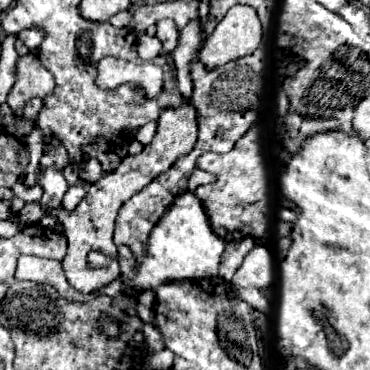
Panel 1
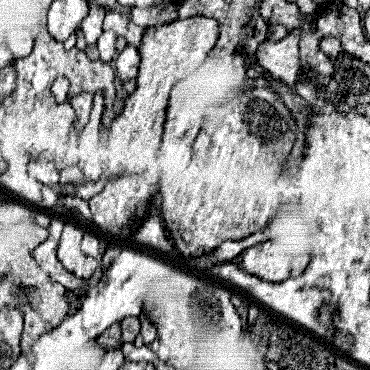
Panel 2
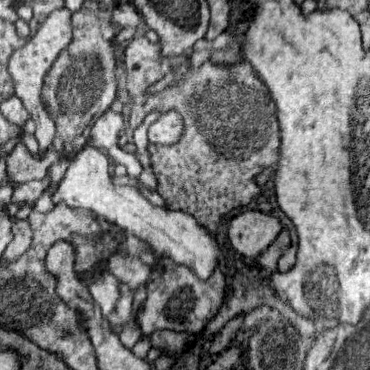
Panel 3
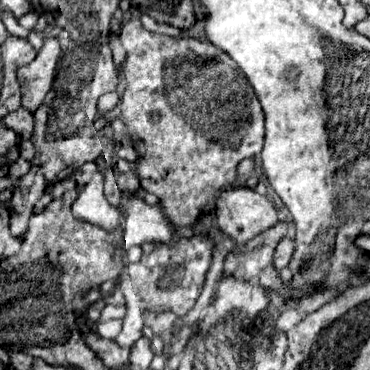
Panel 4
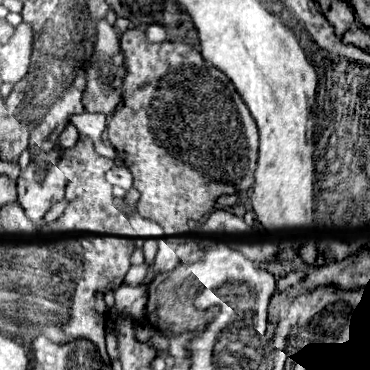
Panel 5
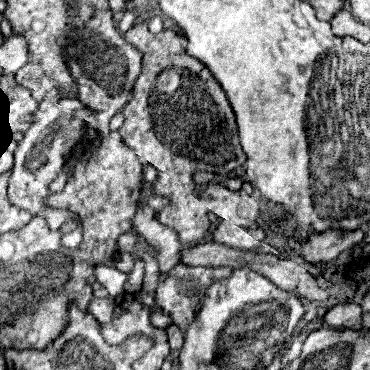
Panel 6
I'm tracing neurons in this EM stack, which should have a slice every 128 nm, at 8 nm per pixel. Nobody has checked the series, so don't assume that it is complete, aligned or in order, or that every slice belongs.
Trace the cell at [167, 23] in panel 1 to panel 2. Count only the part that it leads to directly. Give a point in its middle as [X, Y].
[127, 64]

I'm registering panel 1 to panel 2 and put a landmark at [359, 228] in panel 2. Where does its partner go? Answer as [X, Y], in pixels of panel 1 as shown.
[333, 219]

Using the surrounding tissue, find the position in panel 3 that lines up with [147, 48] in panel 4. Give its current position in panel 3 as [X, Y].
[156, 63]

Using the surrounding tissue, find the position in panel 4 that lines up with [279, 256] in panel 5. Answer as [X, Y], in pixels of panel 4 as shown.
[290, 274]

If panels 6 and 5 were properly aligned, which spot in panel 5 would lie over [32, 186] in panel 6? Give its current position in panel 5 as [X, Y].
[37, 212]

